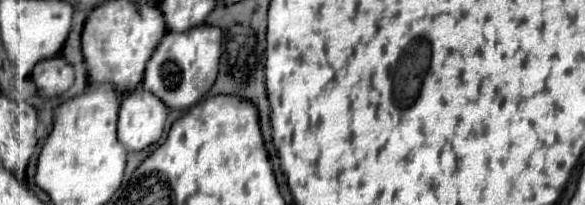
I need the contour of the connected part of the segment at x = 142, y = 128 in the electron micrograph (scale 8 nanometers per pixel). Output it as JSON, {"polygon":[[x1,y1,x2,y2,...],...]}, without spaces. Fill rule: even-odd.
{"polygon":[[139,86,121,100,117,138,127,152,141,152,161,140,165,118,165,104]]}

